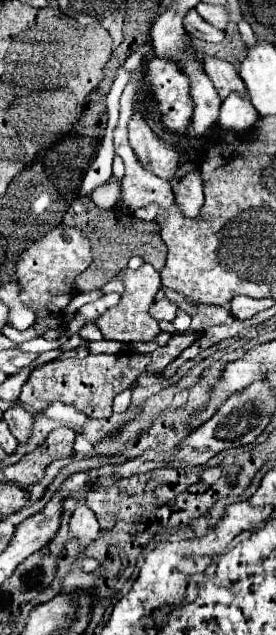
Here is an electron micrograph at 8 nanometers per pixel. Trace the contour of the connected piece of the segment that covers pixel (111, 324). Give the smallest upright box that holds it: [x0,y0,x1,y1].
[97,264,161,342]

